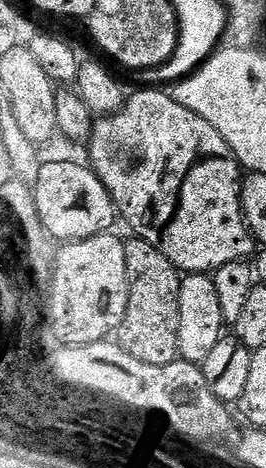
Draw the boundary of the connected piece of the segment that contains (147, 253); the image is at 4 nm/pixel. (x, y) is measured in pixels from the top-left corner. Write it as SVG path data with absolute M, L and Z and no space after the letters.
M140 238L125 240L127 262L127 314L119 329L119 343L131 358L151 366L167 366L178 359L179 286L182 273L169 261L167 254L155 250L151 242Z

